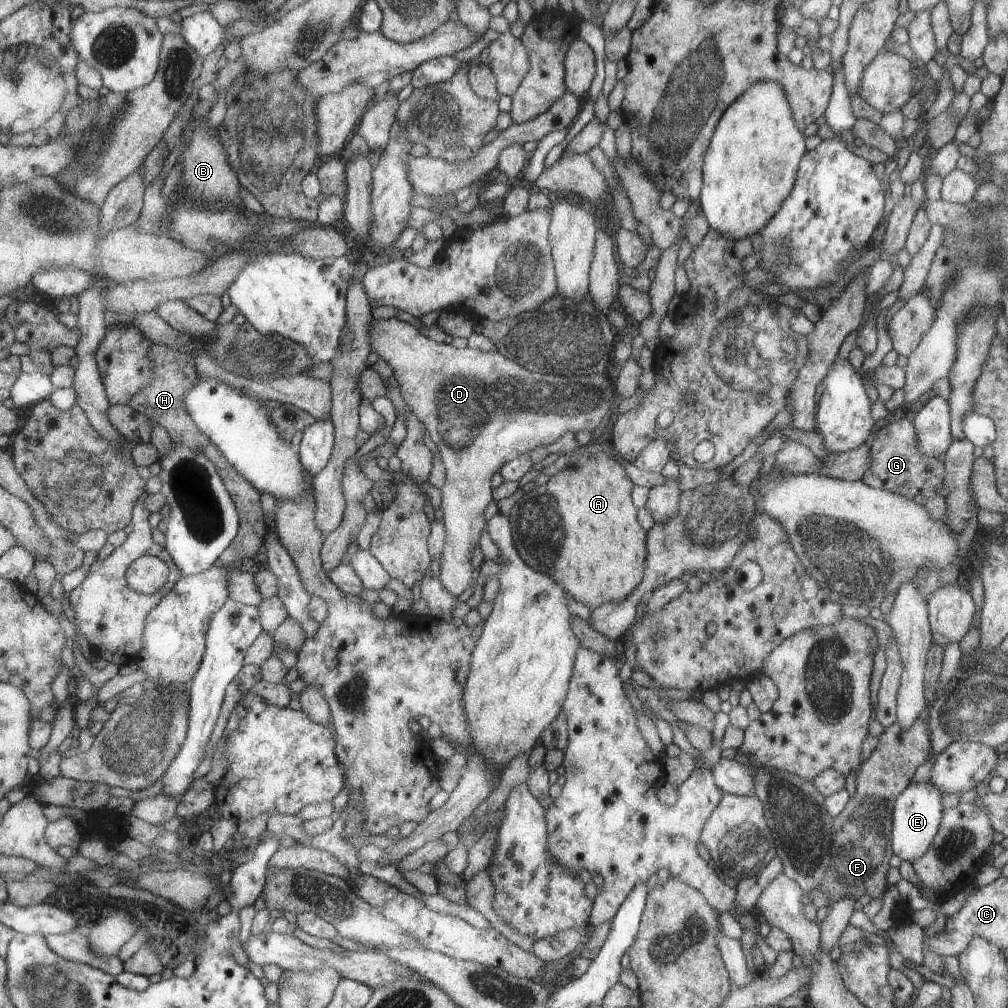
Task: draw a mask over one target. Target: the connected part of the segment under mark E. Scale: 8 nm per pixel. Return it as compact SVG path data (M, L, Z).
M912 782L909 788L898 796L896 804L892 806L890 846L893 854L910 862L924 856L926 851L931 848L933 841L936 840L943 812L942 794L937 787L929 782Z

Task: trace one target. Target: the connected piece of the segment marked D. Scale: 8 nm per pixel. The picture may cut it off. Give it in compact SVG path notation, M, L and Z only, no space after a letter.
M391 317L389 319L376 319L373 318L371 327L369 328L369 339L371 352L376 352L380 359L384 359L386 364L391 366L393 375L395 376L398 388L400 389L402 398L405 403L411 408L411 411L418 417L418 420L425 426L426 432L431 436L432 442L437 445L440 451L440 458L445 466L445 473L447 474L446 482L441 488L442 491L442 504L441 509L444 513L443 525L445 526L445 547L440 557L440 577L439 581L443 582L446 590L450 591L455 597L458 597L472 584L472 552L476 550L478 546L478 540L480 540L480 534L482 530L486 528L486 518L484 518L484 510L486 506L492 502L492 478L494 474L507 462L518 458L518 455L522 453L529 453L534 448L544 445L551 445L556 442L562 435L573 432L576 434L580 430L586 430L593 432L594 429L610 414L612 418L615 416L616 406L619 402L618 396L615 392L614 381L607 375L569 375L568 378L562 378L562 376L554 376L554 374L540 374L540 372L534 372L534 370L526 370L526 366L521 360L517 358L510 358L508 355L503 355L498 351L483 352L480 349L473 349L471 347L465 347L463 349L457 349L452 345L446 343L439 343L433 341L429 337L422 335L418 329L410 323L399 320L397 317Z

